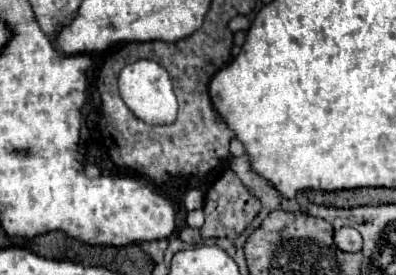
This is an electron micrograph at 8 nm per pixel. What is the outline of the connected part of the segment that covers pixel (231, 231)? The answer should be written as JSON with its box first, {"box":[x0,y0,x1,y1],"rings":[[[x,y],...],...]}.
{"box":[179,169,261,245],"rings":[[[227,169],[219,179],[217,183],[209,189],[207,197],[205,197],[205,225],[201,229],[191,229],[191,227],[183,227],[179,231],[179,237],[189,243],[189,245],[195,245],[195,243],[201,243],[209,237],[227,237],[227,239],[235,239],[237,235],[243,233],[243,229],[253,221],[253,217],[259,213],[261,209],[261,201],[241,183],[241,179],[231,171]]]}

